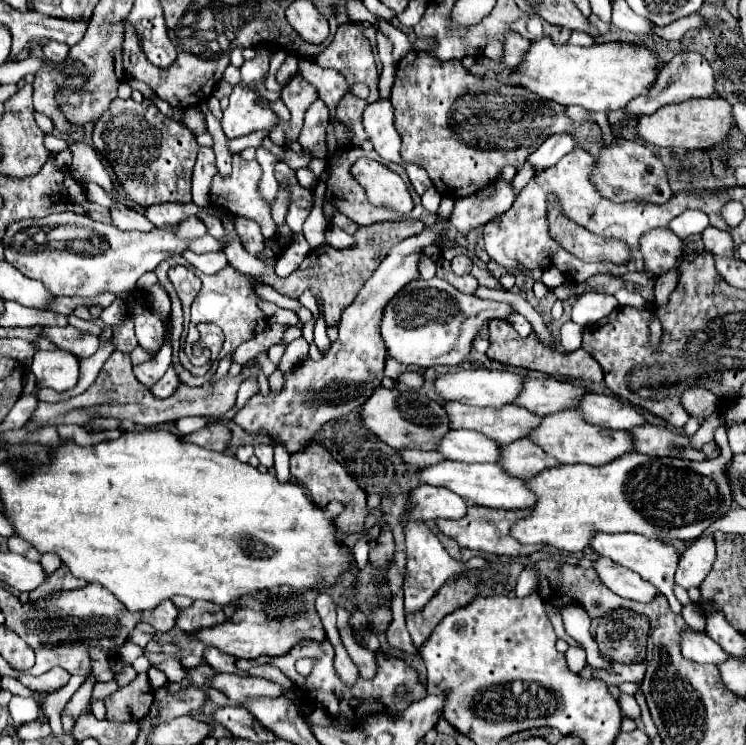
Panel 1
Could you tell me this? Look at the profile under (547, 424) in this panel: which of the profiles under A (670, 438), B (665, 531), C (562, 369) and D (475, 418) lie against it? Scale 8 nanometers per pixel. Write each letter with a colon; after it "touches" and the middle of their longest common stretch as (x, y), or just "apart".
A: touches (631, 440)
B: touches (595, 465)
C: apart
D: touches (534, 426)

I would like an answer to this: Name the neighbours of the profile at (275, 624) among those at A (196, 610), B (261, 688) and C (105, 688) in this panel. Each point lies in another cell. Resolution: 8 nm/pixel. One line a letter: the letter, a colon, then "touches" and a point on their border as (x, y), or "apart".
A: touches (207, 626)
B: apart
C: apart

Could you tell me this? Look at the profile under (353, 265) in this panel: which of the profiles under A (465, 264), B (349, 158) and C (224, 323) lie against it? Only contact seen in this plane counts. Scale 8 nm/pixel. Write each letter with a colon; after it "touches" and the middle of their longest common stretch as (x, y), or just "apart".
A: apart
B: touches (379, 222)
C: touches (243, 272)

